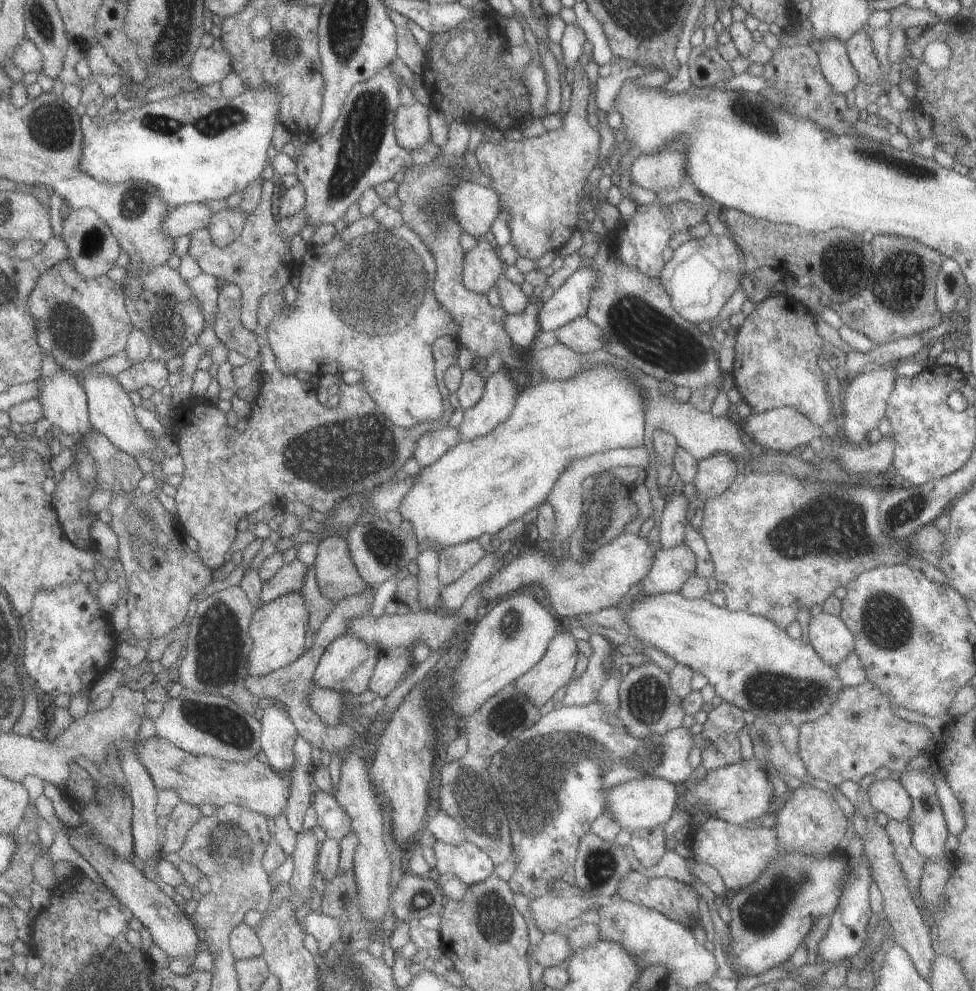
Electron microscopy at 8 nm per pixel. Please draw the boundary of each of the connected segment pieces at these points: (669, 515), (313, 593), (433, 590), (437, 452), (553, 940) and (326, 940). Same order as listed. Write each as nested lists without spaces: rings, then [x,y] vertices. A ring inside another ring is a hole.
[[[684,494],[666,497],[665,507],[660,516],[660,540],[662,549],[671,549],[684,544],[684,528],[689,514],[688,500]]]
[[[311,565],[305,587],[303,588],[306,606],[311,609],[311,628],[314,633],[322,628],[323,622],[336,608],[337,601],[330,601],[322,592],[319,578],[317,577],[317,566]]]
[[[428,548],[418,558],[420,604],[424,610],[439,609],[442,600],[443,584],[439,577],[441,553],[436,548]]]
[[[458,427],[432,429],[420,439],[415,458],[422,468],[437,463],[450,449],[456,448],[463,441]]]
[[[564,929],[544,933],[543,938],[527,952],[529,963],[540,964],[545,968],[564,965],[574,951],[568,944]]]
[[[314,912],[305,918],[304,928],[319,941],[319,954],[325,955],[343,937],[342,921],[326,913]]]

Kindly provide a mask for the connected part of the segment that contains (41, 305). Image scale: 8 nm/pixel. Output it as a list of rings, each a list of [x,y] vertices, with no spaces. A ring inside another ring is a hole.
[[[68,258],[46,271],[32,291],[30,308],[38,324],[41,348],[44,354],[55,358],[62,368],[73,373],[82,373],[88,367],[94,367],[103,360],[110,359],[127,350],[132,331],[135,330],[137,318],[128,310],[127,292],[122,282],[114,282],[108,275],[100,278],[85,277],[78,269],[75,260]]]

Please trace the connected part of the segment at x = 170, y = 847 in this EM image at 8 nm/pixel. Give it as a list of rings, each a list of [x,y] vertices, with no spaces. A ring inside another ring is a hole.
[[[182,802],[173,810],[170,818],[171,821],[164,830],[166,842],[163,845],[163,856],[167,852],[178,853],[184,848],[190,831],[204,818],[204,814],[198,805]]]

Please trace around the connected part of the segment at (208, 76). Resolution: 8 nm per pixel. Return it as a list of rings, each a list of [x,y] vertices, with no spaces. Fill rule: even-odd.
[[[200,47],[191,64],[189,77],[198,85],[206,86],[222,82],[234,72],[233,54],[226,49],[218,52],[214,48]]]

